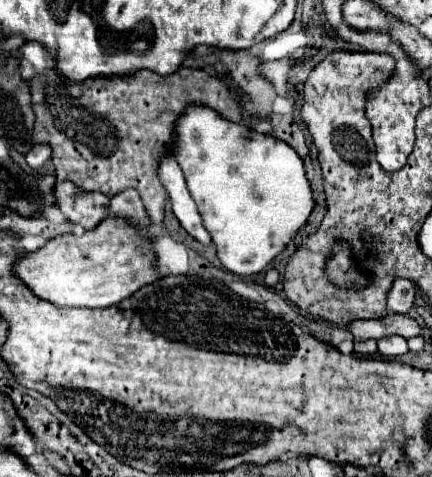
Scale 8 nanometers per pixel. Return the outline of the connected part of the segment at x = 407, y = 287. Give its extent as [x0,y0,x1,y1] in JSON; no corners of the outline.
[388,278,416,314]

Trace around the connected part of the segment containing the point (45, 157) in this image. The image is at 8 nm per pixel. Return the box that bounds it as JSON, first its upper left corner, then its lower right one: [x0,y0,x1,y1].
[26,146,50,170]

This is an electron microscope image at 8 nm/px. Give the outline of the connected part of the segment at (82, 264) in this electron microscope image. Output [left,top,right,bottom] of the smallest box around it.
[14,218,156,308]

